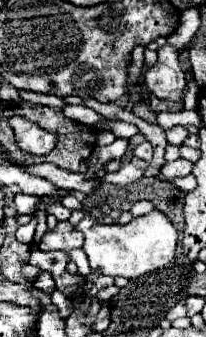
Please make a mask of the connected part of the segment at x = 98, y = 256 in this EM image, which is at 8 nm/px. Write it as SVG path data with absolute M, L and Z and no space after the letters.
M155 209L149 211L147 215L131 219L127 225L119 225L119 223L113 223L113 225L103 223L101 225L87 211L85 217L79 221L77 229L84 235L82 249L89 257L91 269L101 271L103 275L111 275L111 277L123 275L127 279L135 279L153 269L169 265L171 259L175 257L177 229L173 227L173 223L169 221L167 215L163 215L161 211L155 211Z

